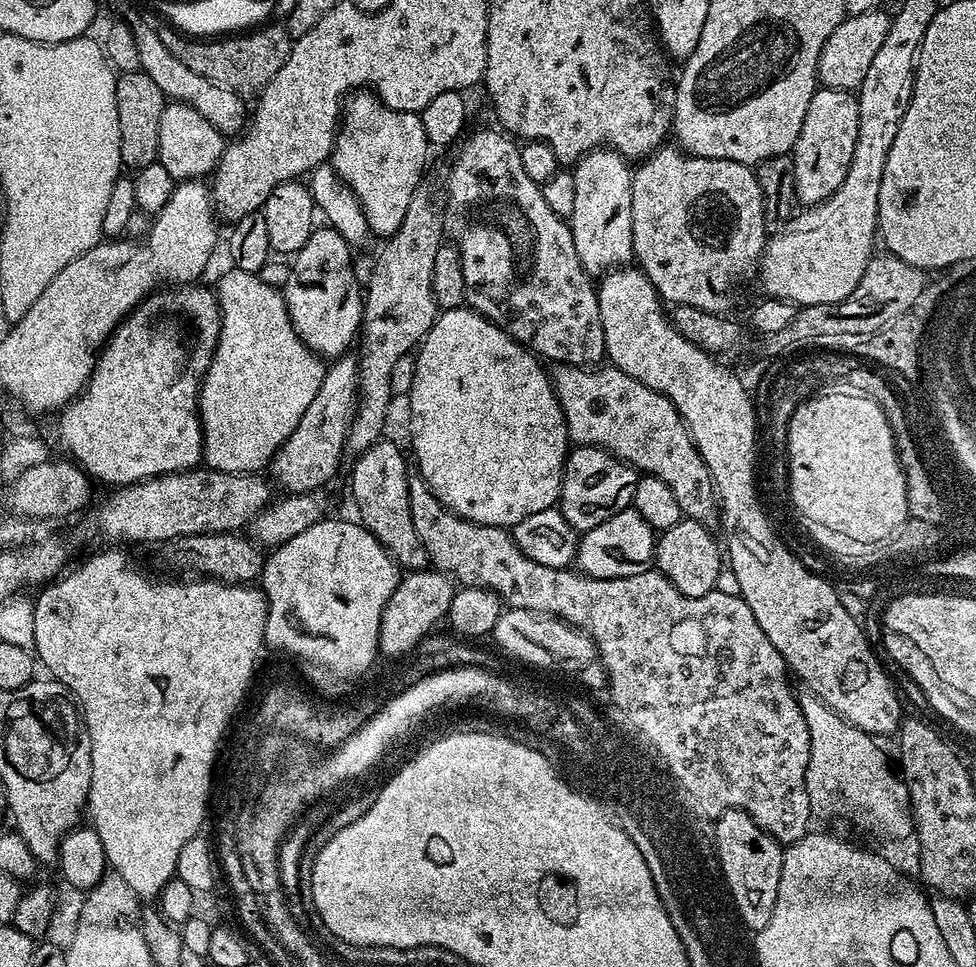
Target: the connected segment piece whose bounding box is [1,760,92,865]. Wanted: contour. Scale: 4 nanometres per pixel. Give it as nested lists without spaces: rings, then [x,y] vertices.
[[[72,760],[76,772],[68,780],[52,780],[52,784],[28,784],[28,780],[6,780],[1,784],[7,790],[8,812],[11,813],[17,833],[25,842],[31,854],[41,864],[57,863],[60,854],[60,840],[71,831],[85,813],[92,768],[84,768],[84,760]]]

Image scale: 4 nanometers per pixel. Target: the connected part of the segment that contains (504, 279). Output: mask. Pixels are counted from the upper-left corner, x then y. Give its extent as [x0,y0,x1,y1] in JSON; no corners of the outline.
[442,131,606,365]

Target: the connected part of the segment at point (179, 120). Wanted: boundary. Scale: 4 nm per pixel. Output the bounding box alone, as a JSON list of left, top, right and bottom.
[158,103,226,182]

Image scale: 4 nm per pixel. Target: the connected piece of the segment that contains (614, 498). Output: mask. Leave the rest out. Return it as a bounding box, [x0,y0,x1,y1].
[558,444,637,533]

